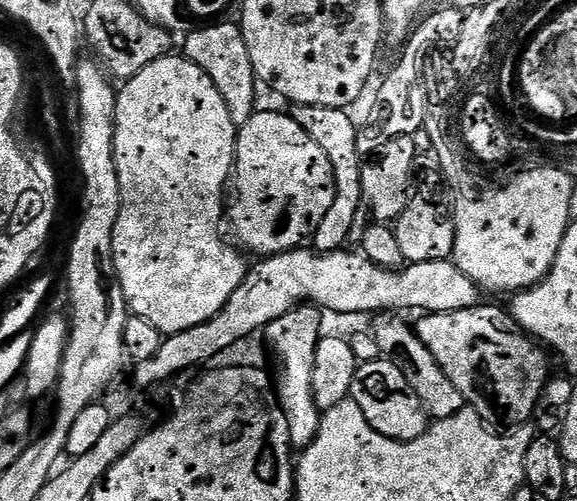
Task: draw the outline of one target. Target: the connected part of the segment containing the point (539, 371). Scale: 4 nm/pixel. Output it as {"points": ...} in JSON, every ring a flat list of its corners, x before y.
{"points":[[476,306,457,310,456,312,429,312,420,315,419,321,414,321,415,333,425,342,429,354,437,358,437,366,445,370,445,378,461,390,464,401,484,422,496,420,499,424,508,424,508,429,514,430,526,425,527,420,535,412,535,403,543,396,543,387,551,376,551,364,547,361,549,352,542,343,536,342,528,333,522,330,510,332,502,328,497,321,502,318,503,312,499,308,483,308]]}

